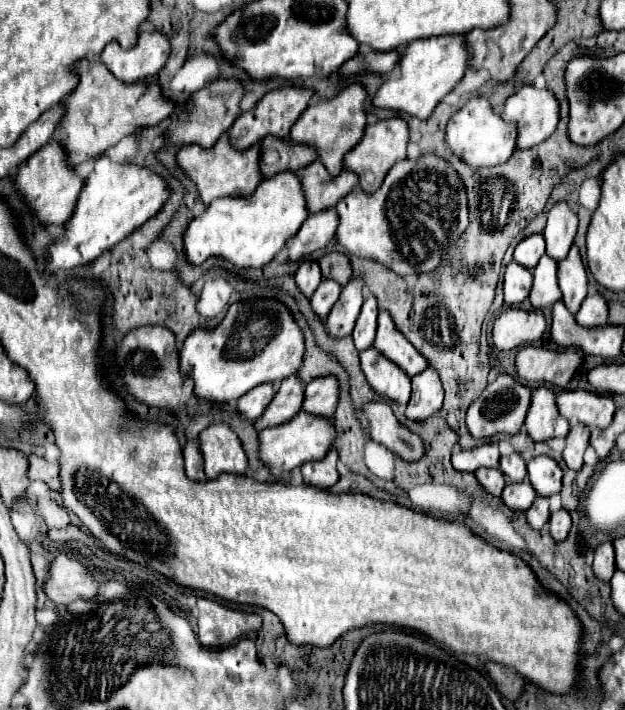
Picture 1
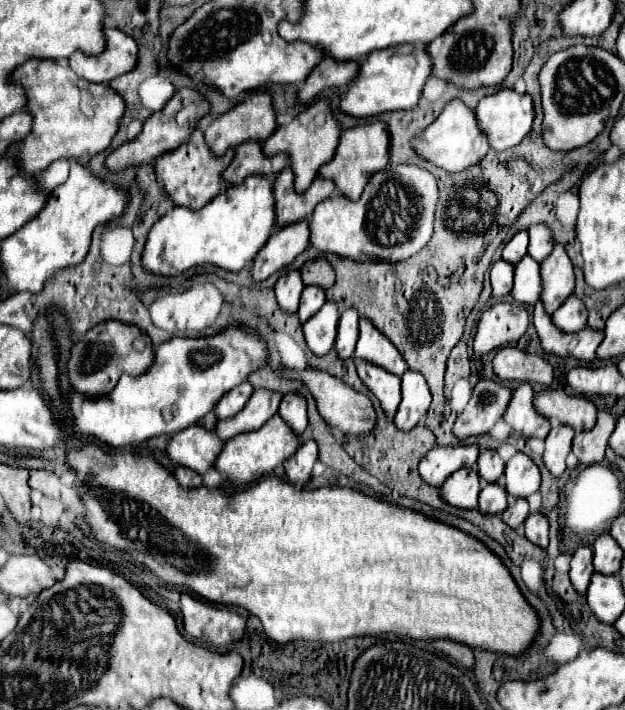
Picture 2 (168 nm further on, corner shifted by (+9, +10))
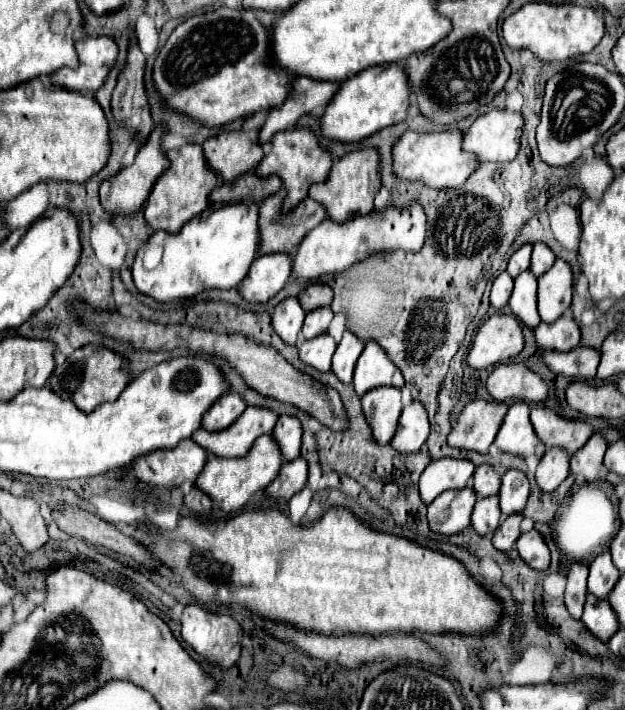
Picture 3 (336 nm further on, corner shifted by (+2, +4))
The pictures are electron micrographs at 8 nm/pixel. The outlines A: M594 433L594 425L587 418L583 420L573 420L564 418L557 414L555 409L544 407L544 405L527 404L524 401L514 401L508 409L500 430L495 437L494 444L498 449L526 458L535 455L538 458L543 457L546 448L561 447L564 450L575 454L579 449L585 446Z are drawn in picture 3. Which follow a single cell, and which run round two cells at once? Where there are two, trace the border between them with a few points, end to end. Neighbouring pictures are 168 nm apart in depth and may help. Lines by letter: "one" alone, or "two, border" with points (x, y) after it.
A: two, border (530, 405), (529, 418), (531, 426), (546, 447)

